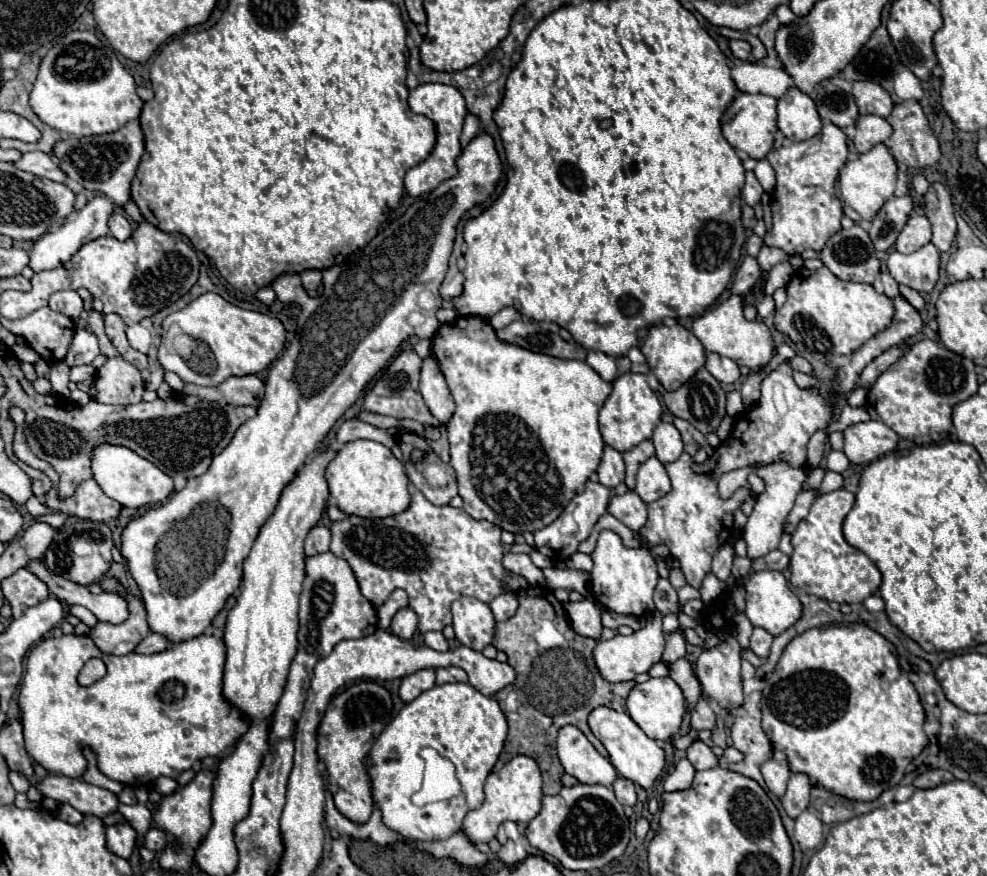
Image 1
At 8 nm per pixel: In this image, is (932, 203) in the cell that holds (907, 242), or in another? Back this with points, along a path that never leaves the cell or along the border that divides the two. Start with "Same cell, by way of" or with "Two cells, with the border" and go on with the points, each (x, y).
Two cells, with the border (921, 212), (924, 213), (924, 215), (929, 219), (932, 230), (931, 241)

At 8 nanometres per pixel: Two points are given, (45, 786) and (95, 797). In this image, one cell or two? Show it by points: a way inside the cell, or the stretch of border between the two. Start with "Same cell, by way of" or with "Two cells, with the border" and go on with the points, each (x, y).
Same cell, by way of (57, 790), (81, 789)

